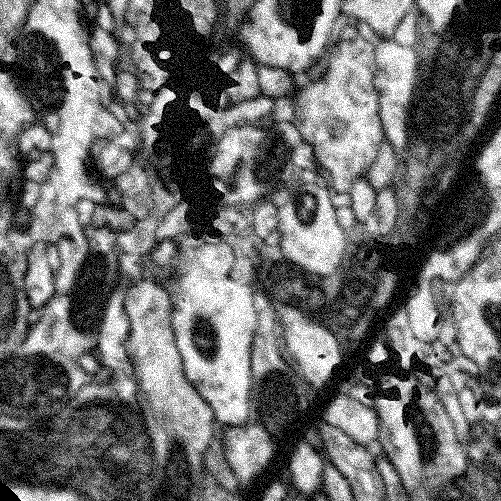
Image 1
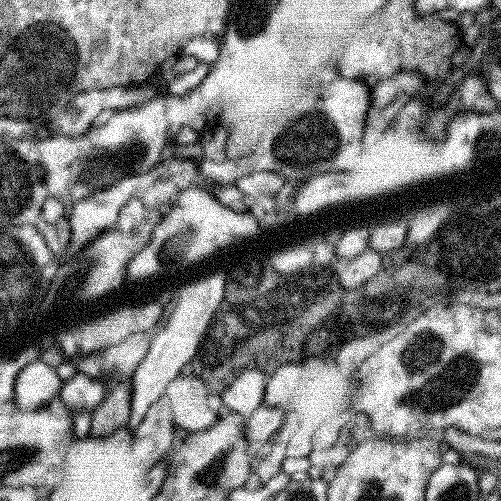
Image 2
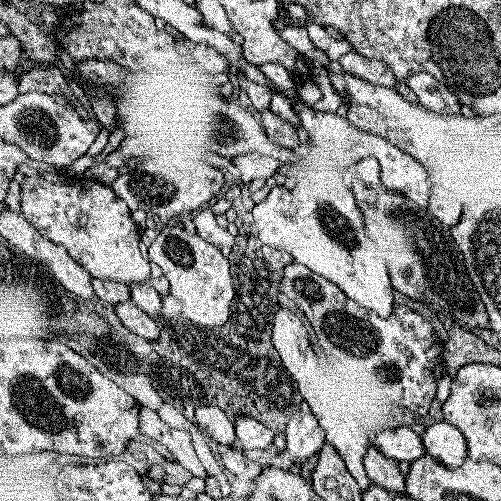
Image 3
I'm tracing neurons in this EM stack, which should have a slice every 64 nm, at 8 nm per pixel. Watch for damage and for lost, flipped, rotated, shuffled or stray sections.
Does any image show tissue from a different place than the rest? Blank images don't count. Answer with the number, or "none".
none

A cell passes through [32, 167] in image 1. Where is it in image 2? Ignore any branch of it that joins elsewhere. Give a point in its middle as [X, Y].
[186, 83]

